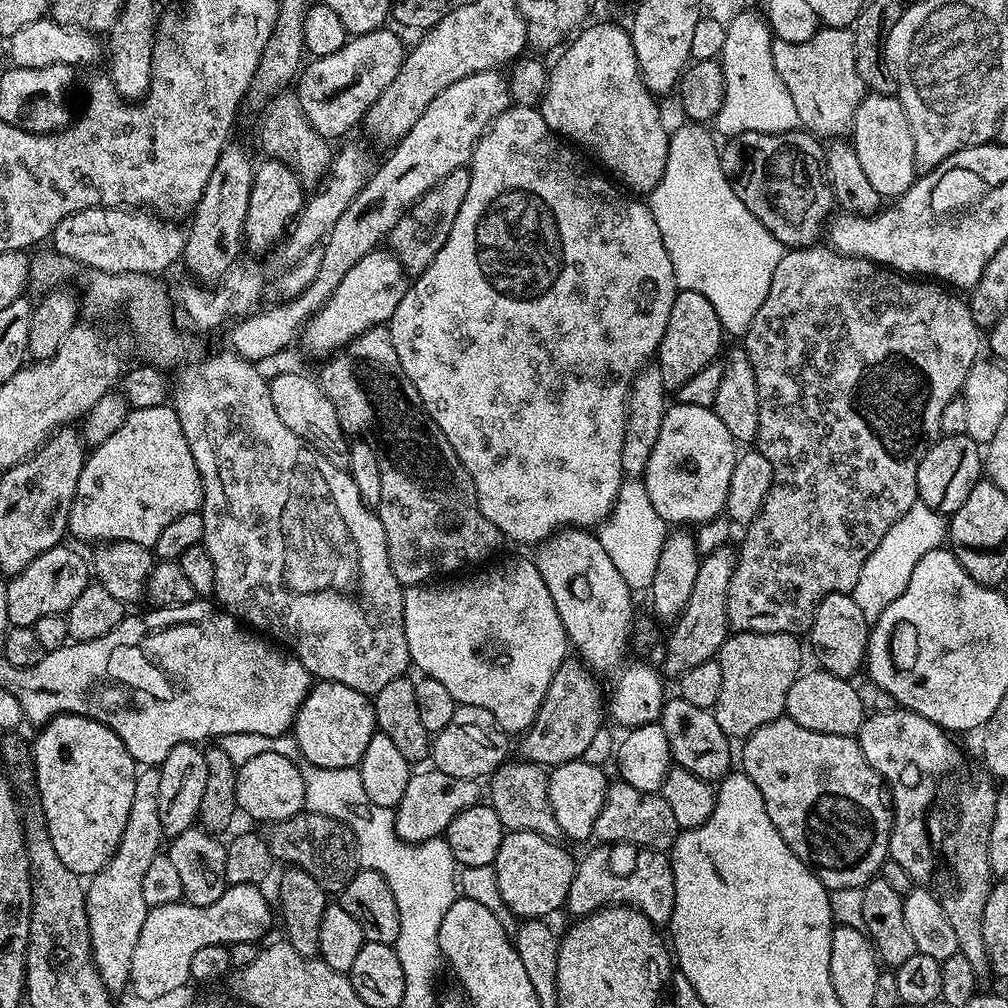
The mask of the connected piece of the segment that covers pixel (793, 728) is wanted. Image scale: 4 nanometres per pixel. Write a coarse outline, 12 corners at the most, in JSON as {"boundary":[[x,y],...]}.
{"boundary":[[787,714],[738,764],[824,887],[889,859],[892,805],[856,736]]}

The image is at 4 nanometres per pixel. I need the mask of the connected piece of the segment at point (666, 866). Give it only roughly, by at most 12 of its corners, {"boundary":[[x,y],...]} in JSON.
{"boundary":[[597,843],[576,865],[566,912],[674,914],[672,861],[637,844]]}

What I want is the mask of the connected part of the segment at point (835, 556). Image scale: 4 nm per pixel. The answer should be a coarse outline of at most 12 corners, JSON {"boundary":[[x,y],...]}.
{"boundary":[[785,251],[732,632],[807,633],[918,503],[967,303]]}

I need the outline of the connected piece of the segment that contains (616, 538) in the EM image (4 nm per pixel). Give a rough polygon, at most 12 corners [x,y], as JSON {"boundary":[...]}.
{"boundary":[[625,479],[598,535],[629,588],[651,589],[666,525]]}

